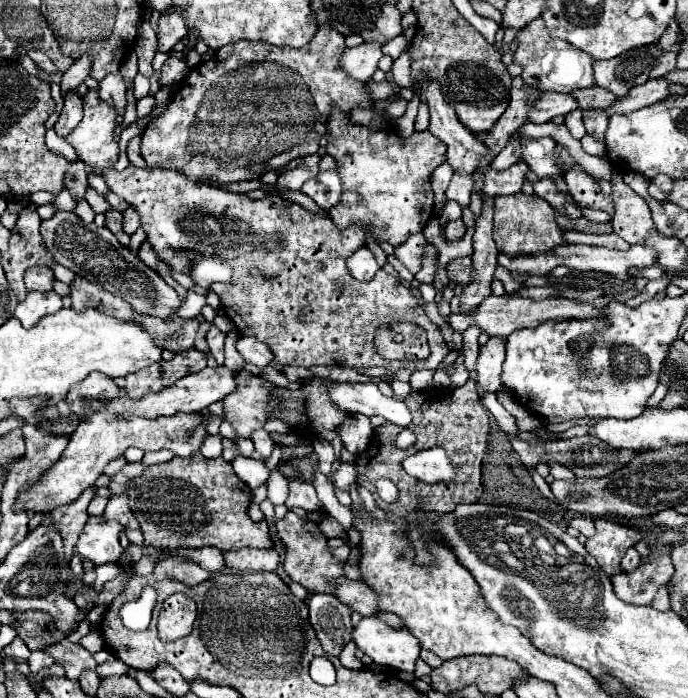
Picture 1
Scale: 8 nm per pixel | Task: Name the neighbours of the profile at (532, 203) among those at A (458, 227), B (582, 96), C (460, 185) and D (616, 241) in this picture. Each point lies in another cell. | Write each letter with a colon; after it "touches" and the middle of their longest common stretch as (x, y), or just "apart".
A: apart
B: apart
C: apart
D: touches (563, 237)

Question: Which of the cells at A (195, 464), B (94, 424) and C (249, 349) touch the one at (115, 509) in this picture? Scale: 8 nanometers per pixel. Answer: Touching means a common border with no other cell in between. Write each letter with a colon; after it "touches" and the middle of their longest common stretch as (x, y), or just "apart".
A: touches (131, 511)
B: apart
C: apart

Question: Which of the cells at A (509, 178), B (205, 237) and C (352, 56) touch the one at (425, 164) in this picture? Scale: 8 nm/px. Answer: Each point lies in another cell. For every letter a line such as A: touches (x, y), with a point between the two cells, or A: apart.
A: apart
B: touches (345, 227)
C: apart

